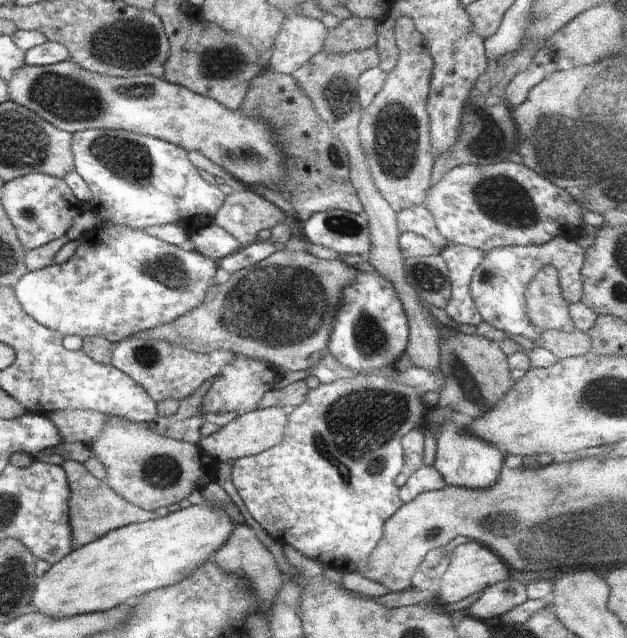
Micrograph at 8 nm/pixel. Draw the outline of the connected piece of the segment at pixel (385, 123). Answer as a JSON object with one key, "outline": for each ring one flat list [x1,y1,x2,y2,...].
{"outline":[[410,17,394,20,394,38,398,49,398,60,395,67,387,73,386,81,373,98,367,110,363,110,358,125,358,142,364,153,364,160,378,194,399,213,406,209,420,206,426,198,425,192,430,188,429,174,432,174,433,158,429,154,429,116,427,116,429,84,432,76,432,57,427,43,417,33]]}

